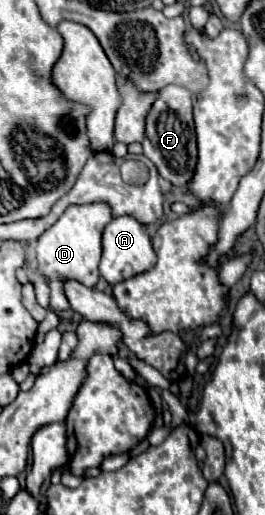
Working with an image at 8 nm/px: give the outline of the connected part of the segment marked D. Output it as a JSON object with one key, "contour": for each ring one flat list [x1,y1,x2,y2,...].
{"contour":[[106,202,68,206,64,214,36,240,36,262,38,270,50,280,50,308,54,312,70,308,62,290,64,278,74,278,88,288,96,286,100,278,98,262,102,254,102,230,110,220,112,220,112,208]]}

